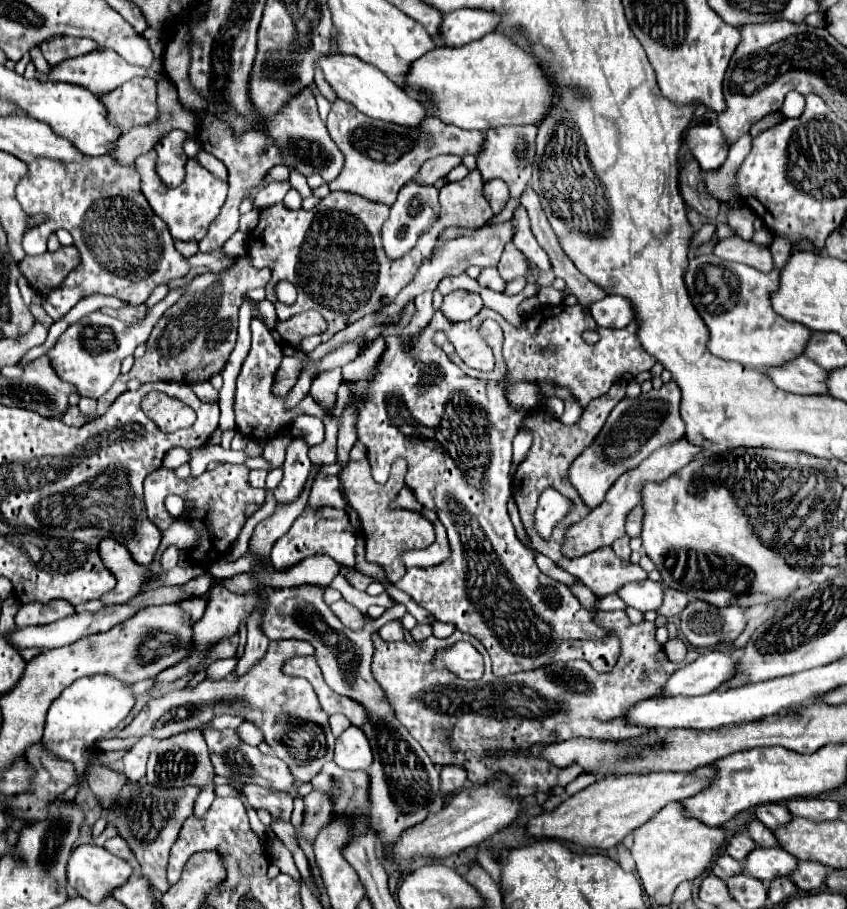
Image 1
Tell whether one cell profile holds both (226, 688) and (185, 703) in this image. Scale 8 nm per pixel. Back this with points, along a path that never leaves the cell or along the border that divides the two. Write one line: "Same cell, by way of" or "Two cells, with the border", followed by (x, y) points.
Same cell, by way of (204, 692)

